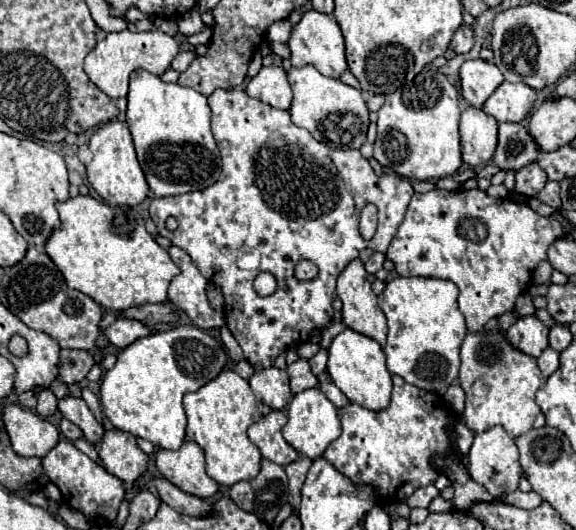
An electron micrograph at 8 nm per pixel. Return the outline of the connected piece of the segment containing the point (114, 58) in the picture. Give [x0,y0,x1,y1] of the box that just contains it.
[85,30,179,98]

